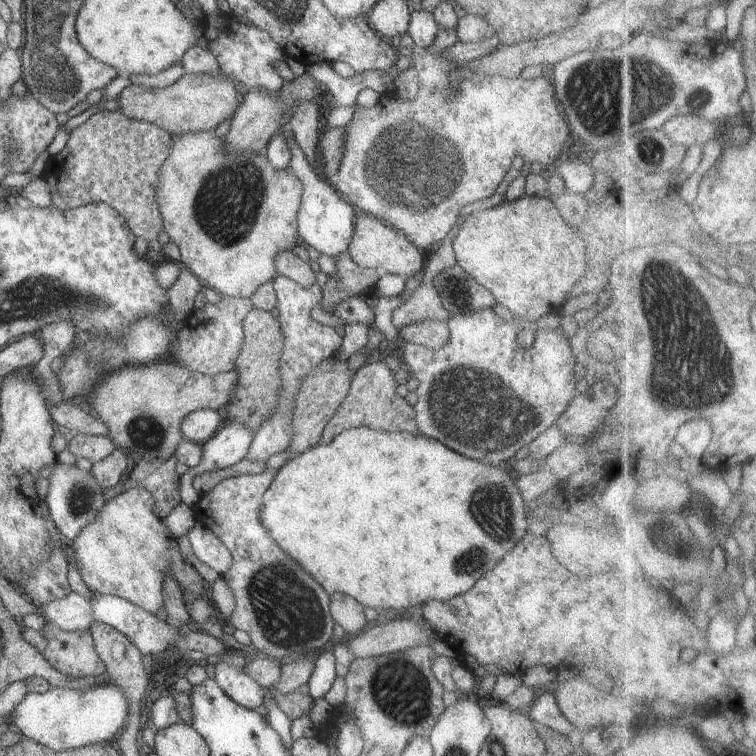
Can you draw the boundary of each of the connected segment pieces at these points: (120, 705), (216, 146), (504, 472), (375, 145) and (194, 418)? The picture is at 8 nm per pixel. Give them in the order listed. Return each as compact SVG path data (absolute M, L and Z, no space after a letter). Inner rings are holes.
M108 680L100 687L87 691L78 689L62 689L50 687L43 693L28 693L20 704L11 712L8 722L10 727L24 737L32 739L53 751L67 751L96 743L112 743L112 737L118 730L124 730L127 725L129 704L126 695Z
M210 129L173 137L170 154L159 170L155 199L163 218L163 230L180 249L178 263L187 266L202 284L221 296L248 299L262 284L278 275L275 265L278 252L293 252L300 242L297 214L302 195L302 181L290 172L290 166L277 169L268 160L265 150L260 153L227 151L224 136L217 136L214 129Z
M362 426L346 429L328 444L314 445L310 450L292 456L275 472L272 484L264 492L258 514L260 524L263 524L268 534L274 536L276 544L288 556L294 556L294 560L313 576L329 595L338 591L351 596L363 607L369 606L378 611L398 610L403 613L406 610L414 610L416 606L422 606L427 600L447 601L468 592L529 531L530 527L526 523L528 516L526 504L514 484L515 478L515 474L508 467L480 464L477 460L466 458L445 444L430 440L424 435L415 437L406 433L387 433Z
M413 48L410 57L419 77L414 100L408 102L395 93L388 94L380 99L377 106L361 106L356 110L346 126L341 168L331 184L358 212L372 215L385 225L398 229L425 253L446 241L446 235L452 230L464 205L488 198L496 192L515 156L521 156L527 166L538 162L547 170L548 166L565 157L566 146L574 139L561 104L555 97L549 73L532 80L472 74L452 83L449 80L451 74L461 74L464 63L444 59L442 51L445 50L431 54L426 49Z
M200 409L188 413L180 423L182 438L205 443L220 428L220 414L214 409Z

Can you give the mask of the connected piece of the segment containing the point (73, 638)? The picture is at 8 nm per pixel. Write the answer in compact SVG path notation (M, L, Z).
M46 621L42 633L48 644L41 653L58 672L71 677L97 677L105 672L88 629L67 631Z

